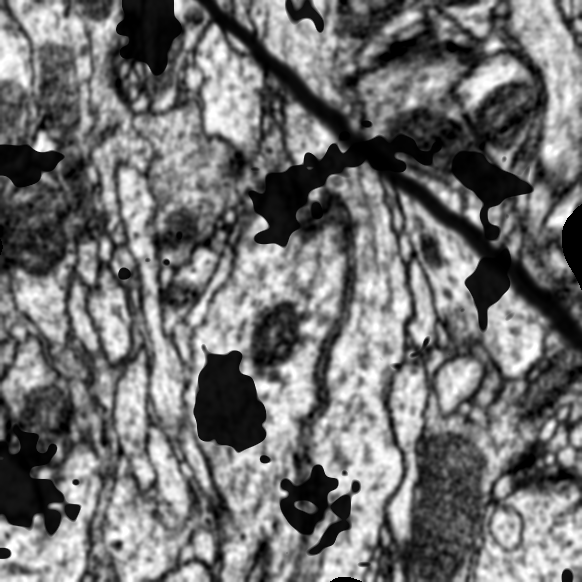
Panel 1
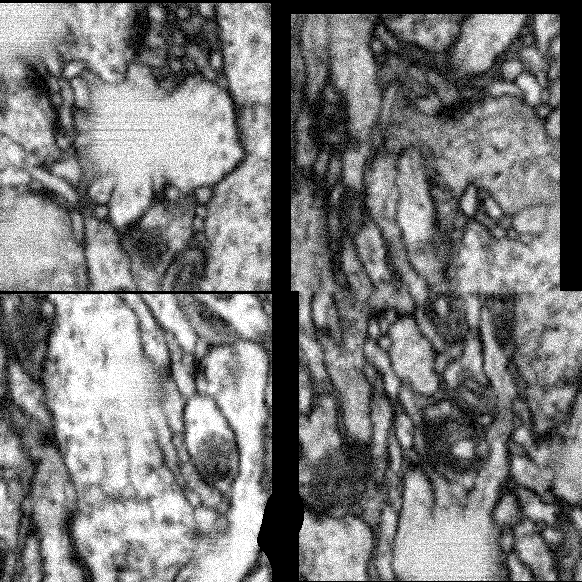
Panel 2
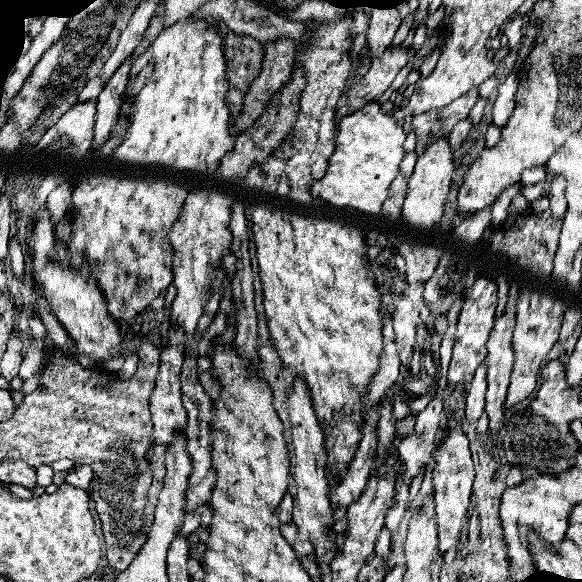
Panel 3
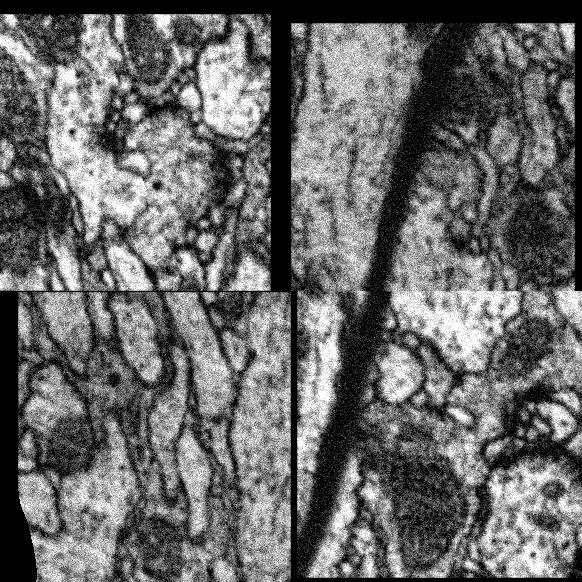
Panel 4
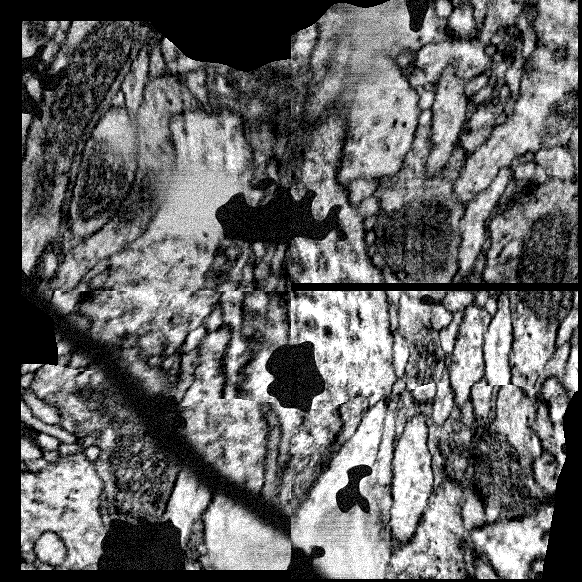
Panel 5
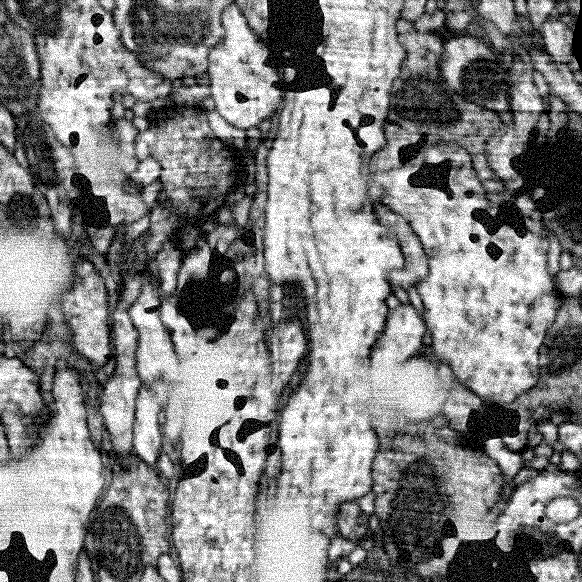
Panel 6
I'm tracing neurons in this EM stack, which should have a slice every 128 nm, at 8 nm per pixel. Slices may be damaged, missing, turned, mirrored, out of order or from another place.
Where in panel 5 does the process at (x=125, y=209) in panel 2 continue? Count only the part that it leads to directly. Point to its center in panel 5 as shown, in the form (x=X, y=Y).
(x=449, y=105)

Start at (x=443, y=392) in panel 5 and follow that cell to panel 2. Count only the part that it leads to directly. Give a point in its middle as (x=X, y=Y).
(x=404, y=427)

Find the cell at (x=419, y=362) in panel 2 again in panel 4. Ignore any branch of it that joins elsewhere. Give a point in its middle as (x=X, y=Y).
(x=136, y=329)

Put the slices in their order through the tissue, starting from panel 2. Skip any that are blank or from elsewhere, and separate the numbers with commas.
2, 3, 5, 1, 4, 6

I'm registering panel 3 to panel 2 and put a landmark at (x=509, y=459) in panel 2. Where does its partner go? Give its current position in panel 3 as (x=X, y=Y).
(x=370, y=468)

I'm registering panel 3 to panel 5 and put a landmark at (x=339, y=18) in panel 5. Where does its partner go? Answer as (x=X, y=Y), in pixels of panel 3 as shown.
(x=334, y=57)

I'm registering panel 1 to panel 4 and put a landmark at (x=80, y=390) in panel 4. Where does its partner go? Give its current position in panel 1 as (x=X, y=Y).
(x=54, y=354)

